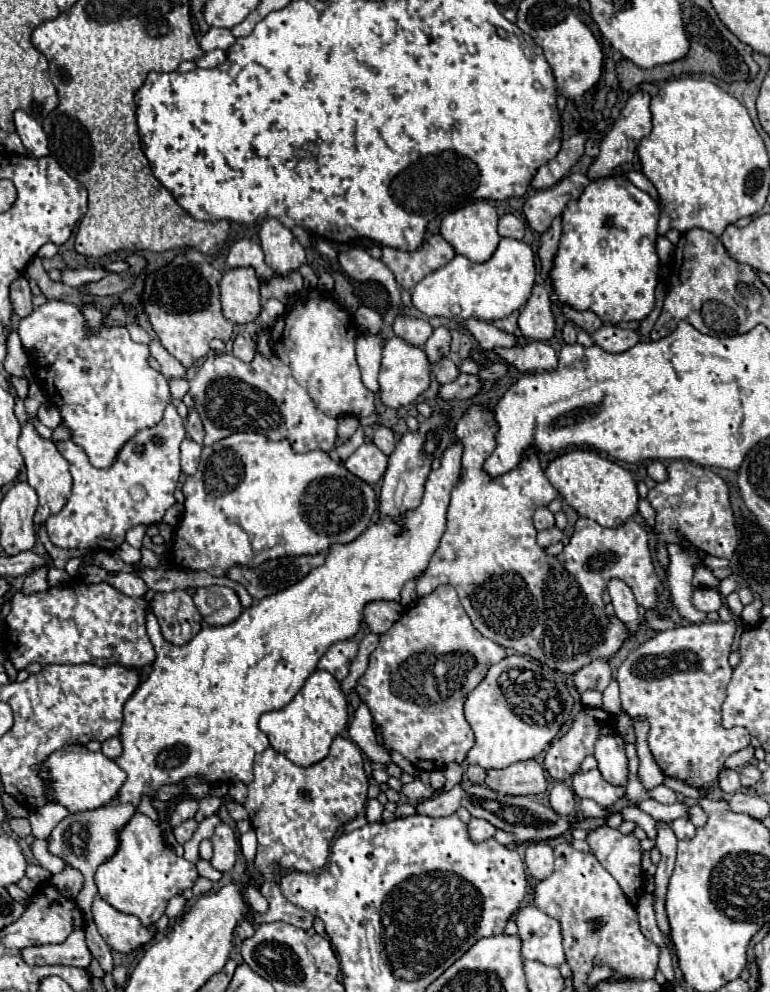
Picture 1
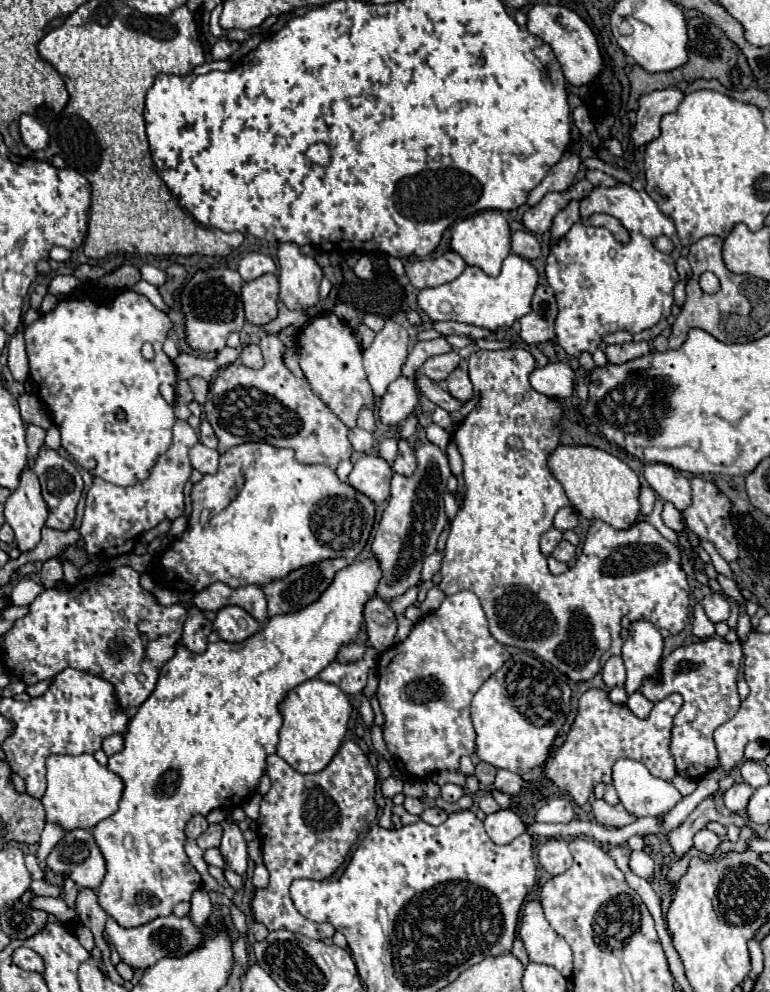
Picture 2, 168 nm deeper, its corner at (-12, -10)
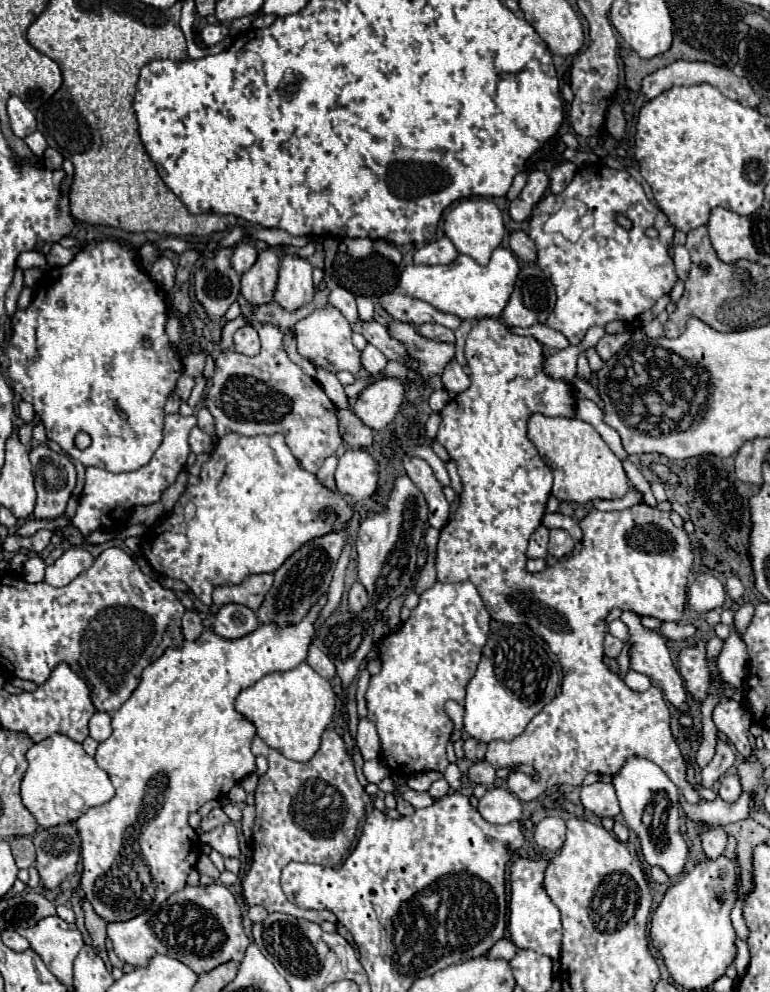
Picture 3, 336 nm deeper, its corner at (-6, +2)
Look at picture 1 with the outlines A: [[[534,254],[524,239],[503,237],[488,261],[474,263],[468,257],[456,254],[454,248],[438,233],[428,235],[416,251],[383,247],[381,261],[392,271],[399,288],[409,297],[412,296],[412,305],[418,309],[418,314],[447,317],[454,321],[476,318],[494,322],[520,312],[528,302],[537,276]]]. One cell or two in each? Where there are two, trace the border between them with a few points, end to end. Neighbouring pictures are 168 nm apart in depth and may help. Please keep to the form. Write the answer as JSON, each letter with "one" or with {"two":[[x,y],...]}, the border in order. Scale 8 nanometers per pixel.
{"A":{"two":[[457,254],[446,264],[426,274],[410,290],[409,294]]}}

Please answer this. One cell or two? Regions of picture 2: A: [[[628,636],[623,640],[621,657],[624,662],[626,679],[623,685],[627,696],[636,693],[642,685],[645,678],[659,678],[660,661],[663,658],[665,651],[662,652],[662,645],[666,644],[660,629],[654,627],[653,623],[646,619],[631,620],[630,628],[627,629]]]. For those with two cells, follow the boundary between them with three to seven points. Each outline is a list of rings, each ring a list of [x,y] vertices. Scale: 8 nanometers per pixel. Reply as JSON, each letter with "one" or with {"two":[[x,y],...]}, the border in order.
{"A":"one"}

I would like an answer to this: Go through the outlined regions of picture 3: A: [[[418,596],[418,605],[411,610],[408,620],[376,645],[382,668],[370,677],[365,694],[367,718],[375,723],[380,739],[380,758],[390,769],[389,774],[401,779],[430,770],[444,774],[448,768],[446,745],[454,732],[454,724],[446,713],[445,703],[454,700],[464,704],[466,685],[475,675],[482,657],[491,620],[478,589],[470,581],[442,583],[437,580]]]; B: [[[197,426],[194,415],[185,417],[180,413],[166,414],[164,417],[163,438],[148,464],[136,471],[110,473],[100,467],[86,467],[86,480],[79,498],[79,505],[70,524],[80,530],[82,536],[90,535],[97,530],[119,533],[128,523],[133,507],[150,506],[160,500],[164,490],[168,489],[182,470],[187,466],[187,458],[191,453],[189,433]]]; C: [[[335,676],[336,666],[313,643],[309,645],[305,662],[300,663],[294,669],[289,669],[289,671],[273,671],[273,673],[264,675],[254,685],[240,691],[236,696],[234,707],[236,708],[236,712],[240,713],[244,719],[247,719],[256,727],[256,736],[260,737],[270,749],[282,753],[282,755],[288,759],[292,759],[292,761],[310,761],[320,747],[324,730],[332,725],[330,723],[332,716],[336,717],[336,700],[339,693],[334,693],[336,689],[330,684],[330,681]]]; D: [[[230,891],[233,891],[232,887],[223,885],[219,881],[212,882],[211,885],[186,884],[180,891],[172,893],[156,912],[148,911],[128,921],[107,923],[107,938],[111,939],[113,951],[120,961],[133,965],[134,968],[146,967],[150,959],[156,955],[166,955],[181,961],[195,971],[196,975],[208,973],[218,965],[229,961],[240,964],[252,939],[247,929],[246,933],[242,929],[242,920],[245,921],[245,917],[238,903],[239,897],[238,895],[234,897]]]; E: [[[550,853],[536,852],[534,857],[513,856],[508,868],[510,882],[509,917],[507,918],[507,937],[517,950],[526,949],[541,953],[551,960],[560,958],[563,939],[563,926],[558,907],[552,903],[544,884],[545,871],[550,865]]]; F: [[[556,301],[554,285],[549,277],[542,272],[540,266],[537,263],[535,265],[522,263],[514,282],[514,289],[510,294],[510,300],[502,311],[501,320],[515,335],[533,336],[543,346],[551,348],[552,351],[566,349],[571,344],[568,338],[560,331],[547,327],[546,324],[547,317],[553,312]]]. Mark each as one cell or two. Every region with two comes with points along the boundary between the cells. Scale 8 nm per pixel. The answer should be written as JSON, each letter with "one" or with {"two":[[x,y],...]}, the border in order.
{"A":"one","B":"one","C":{"two":[[305,662],[317,672],[329,682]]},"D":"one","E":"one","F":{"two":[[545,324],[537,323],[528,327],[514,326],[509,328]]}}

